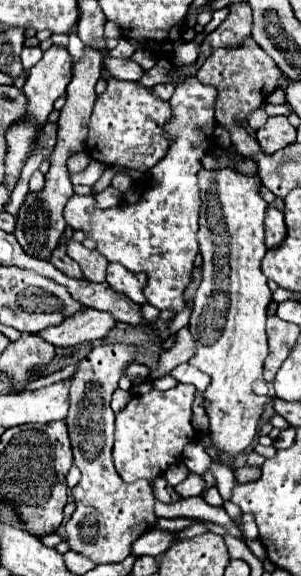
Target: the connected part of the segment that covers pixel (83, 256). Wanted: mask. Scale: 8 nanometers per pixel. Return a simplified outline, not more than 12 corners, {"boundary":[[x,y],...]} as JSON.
{"boundary":[[71,240],[67,254],[91,282],[105,282],[107,260]]}

